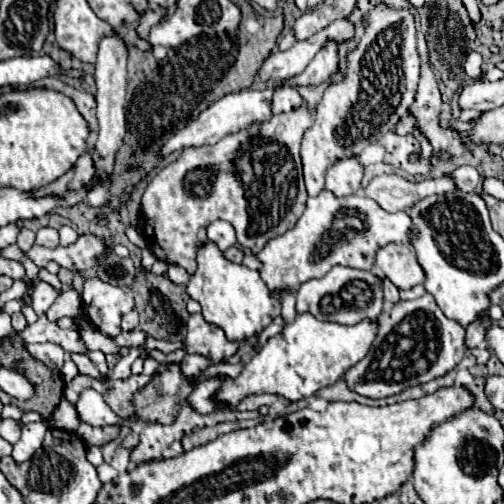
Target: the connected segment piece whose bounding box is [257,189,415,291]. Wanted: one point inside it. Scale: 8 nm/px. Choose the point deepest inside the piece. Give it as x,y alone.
333,230

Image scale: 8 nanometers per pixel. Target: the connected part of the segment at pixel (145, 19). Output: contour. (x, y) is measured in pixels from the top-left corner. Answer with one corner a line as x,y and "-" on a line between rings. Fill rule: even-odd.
150,4
151,11
144,14
137,26
137,32
140,38
148,39
150,29
157,24
163,15
167,14
167,10
157,5

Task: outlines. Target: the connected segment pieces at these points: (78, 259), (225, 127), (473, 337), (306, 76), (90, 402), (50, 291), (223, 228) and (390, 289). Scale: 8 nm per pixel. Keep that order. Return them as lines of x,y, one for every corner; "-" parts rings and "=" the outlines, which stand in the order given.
83,235
77,239
77,243
69,247
57,247
57,249
45,249
45,247
33,247
27,251
27,255
33,259
37,267
45,267
49,261
57,261
61,267
67,269
89,269
97,263
97,257
103,253
105,243
99,237
=
263,89
263,91
239,91
239,93
229,93
225,97
221,97
219,101
215,101
213,105
209,105
205,111
199,113
199,117
195,121
191,121
187,127
179,129
161,149
159,149
159,159
167,159
171,153
183,151
187,147
203,147
203,145
213,145
219,139
223,139
225,135
239,131
241,127
247,127
253,121
265,121
271,117
269,111
269,95
273,95
273,89
=
485,313
483,321
475,321
467,327
467,335
465,335
465,345
469,349
475,349
475,347
483,347
485,345
485,331
489,327
489,315
=
329,39
327,45
323,45
317,51
315,59
307,65
307,69
297,77
287,79
285,83
287,85
317,85
329,79
335,71
337,71
337,43
=
85,389
77,399
77,413
83,423
89,423
93,427
105,427
107,425
121,424
122,429
135,429
135,421
118,417
104,401
102,395
95,389
=
39,281
37,287
33,289
33,295
31,295
35,313
37,313
37,315
43,315
43,313
53,305
53,301
57,299
57,295
59,295
59,293
57,293
49,283
=
213,221
213,223
207,227
207,237
209,237
211,241
215,241
221,251
225,251
225,249
229,249
229,247
233,247
233,245
237,243
233,225
227,223
227,221
=
383,278
382,288
385,302
395,304
400,301
399,290
387,278

